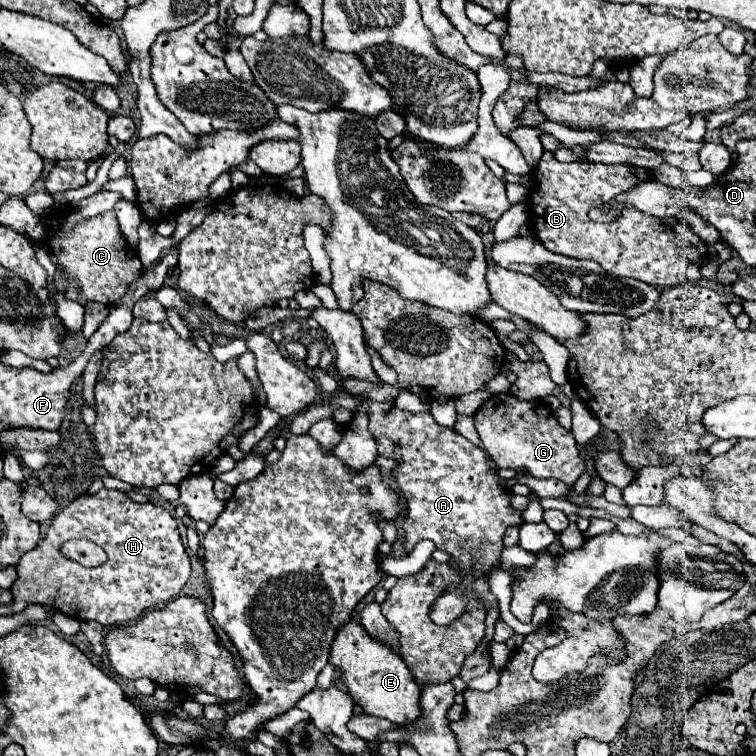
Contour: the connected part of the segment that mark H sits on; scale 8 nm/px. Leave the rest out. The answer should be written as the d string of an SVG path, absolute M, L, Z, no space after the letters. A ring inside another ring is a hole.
M102 488L96 494L82 494L72 500L60 514L52 518L52 524L44 540L32 548L16 566L18 580L12 584L10 592L14 596L12 610L22 612L30 604L42 604L78 620L96 620L102 626L124 626L136 620L144 610L152 610L158 604L164 604L180 594L184 584L190 578L190 558L182 544L178 524L168 510L154 504L138 504L130 500L124 492ZM70 538L86 538L108 554L108 560L98 568L84 568L74 560L68 560L60 554L60 546ZM128 584L152 584L154 588L128 588Z

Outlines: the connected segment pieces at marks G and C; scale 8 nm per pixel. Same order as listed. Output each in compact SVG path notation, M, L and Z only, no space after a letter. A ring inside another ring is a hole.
M500 392L476 410L474 424L484 450L496 466L524 468L536 478L556 478L568 486L572 486L582 470L586 470L586 460L580 454L574 436L558 424L552 410L542 402L526 402L510 392Z
M54 208L46 216L46 238L54 240L54 256L64 270L66 286L64 298L78 304L100 302L104 306L116 304L128 290L128 286L142 276L142 264L136 252L126 244L124 236L118 232L118 220L114 212L102 212L76 224L72 230L62 230L64 216L68 208ZM80 282L80 288L74 286Z

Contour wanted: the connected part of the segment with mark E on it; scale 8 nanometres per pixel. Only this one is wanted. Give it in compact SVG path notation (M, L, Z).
M350 622L336 634L330 652L330 664L342 670L342 680L348 692L352 694L354 700L358 700L358 704L364 708L366 714L370 716L374 714L378 718L392 720L396 724L406 724L420 718L422 686L414 680L404 660L398 654L394 654L388 646L374 642L360 624Z

